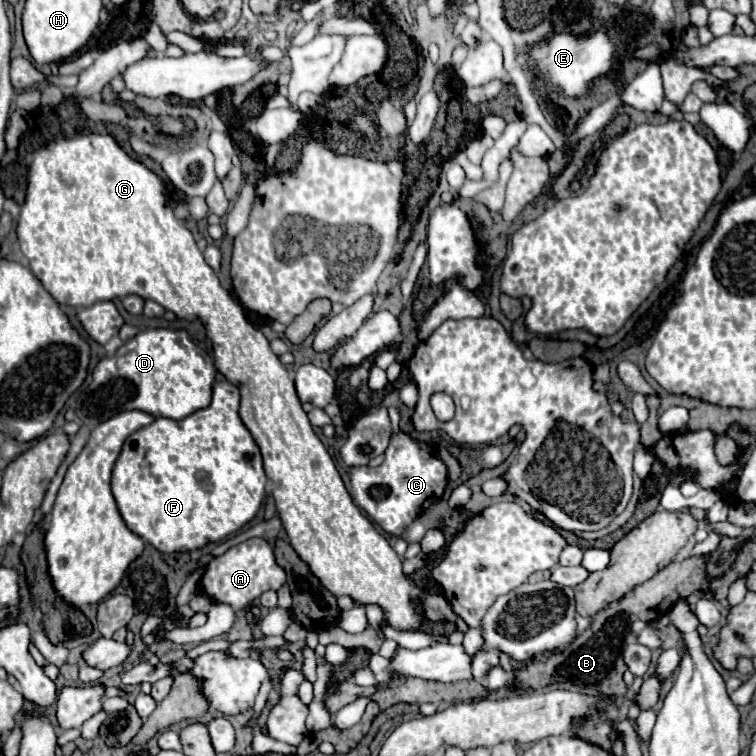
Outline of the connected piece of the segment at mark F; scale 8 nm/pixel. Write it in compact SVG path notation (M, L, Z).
M220 380L220 382L214 382L212 386L212 402L208 408L202 408L182 420L172 420L172 418L156 418L150 426L144 426L140 428L138 432L134 432L122 446L122 452L114 464L114 470L112 470L112 494L116 498L116 504L120 508L120 514L126 522L126 526L138 534L140 538L144 538L146 542L150 542L156 550L160 552L190 552L190 550L198 550L198 548L204 548L206 544L212 544L212 542L220 542L224 538L228 538L230 534L238 532L242 526L246 526L254 516L256 512L260 510L262 506L262 500L264 500L264 494L266 494L266 484L268 478L266 478L266 472L264 472L264 466L262 466L262 456L260 456L260 448L256 446L254 438L250 436L248 428L244 426L244 422L240 420L238 416L238 402L240 402L240 396L238 396L238 388L226 380Z

